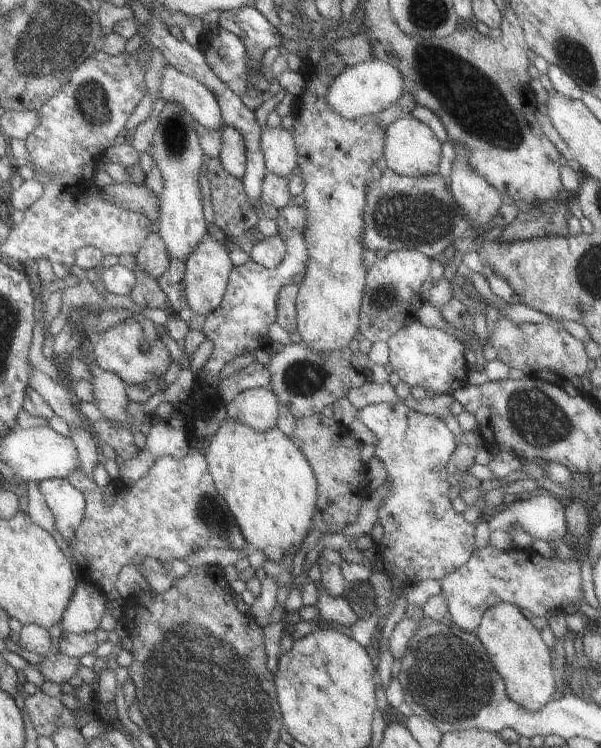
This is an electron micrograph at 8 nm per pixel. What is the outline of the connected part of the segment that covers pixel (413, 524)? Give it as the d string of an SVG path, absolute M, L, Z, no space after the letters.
M404 403L369 404L358 410L358 418L372 430L376 436L373 456L380 458L386 468L385 484L390 491L378 508L378 520L382 530L382 539L375 542L378 552L377 559L392 564L389 578L399 575L407 584L420 581L441 581L447 574L464 564L475 549L476 523L467 522L463 513L452 507L448 497L453 477L447 473L447 460L457 447L454 435L446 424L436 415L423 414L409 409Z

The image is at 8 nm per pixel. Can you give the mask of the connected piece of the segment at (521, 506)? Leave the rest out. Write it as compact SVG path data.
M536 494L528 500L511 497L506 508L487 520L492 531L509 531L518 526L534 539L550 542L562 540L567 533L566 501L552 494Z

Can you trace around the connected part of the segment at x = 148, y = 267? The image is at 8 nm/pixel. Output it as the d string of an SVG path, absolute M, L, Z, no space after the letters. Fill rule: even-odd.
M152 232L137 254L137 264L158 280L168 272L172 261L168 245L160 232Z

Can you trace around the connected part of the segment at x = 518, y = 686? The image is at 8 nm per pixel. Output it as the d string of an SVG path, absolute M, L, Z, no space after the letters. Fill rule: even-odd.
M510 603L495 604L482 615L475 633L489 654L493 667L502 677L506 694L522 708L535 711L552 700L555 692L555 673L552 653L544 643L540 630L522 615L516 605Z

